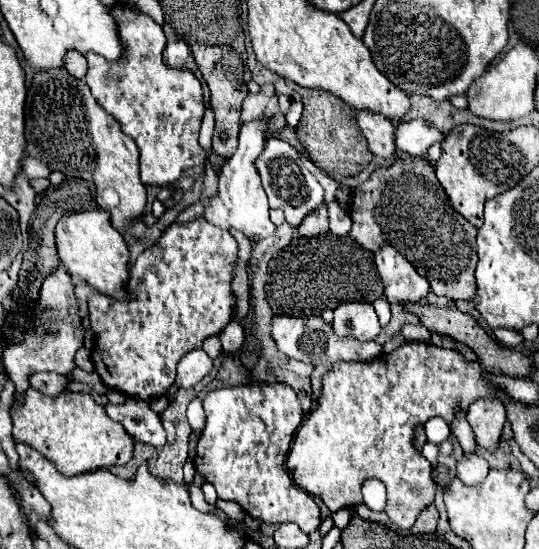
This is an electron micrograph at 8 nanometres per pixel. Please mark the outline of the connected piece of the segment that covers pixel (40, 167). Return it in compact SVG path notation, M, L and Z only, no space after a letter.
M24 158L24 162L22 162L22 174L28 176L28 178L48 178L50 170L40 160Z

